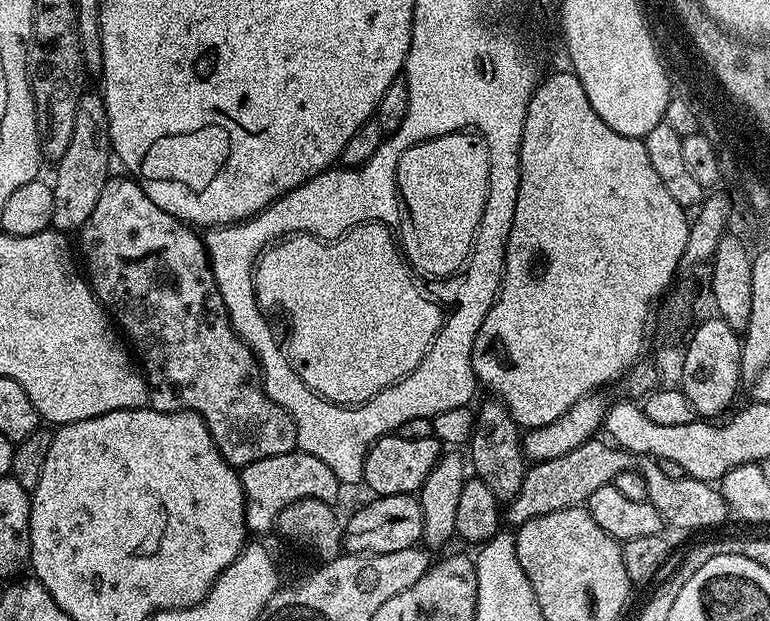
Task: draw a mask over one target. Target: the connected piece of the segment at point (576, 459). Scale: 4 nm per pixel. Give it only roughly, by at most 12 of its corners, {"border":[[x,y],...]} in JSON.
{"border":[[593,438],[535,461],[507,501],[519,526],[587,505],[637,467],[634,453]]}

